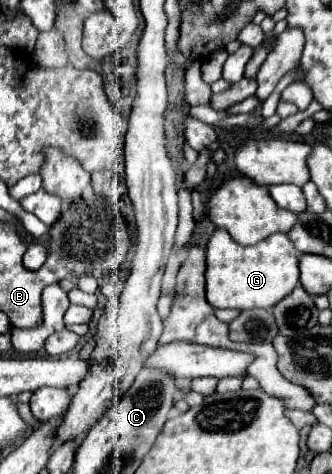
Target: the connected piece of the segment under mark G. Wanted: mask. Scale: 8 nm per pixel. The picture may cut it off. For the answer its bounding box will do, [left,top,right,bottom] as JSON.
[206,229,298,309]

